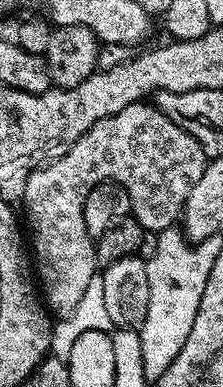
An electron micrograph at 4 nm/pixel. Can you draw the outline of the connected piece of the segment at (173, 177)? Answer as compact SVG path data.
M141 101L126 105L122 113L107 115L102 121L90 125L90 129L86 129L86 133L82 133L78 141L74 141L65 155L32 171L24 183L22 204L24 203L24 211L28 214L28 231L32 234L30 251L31 254L32 251L36 254L34 275L47 310L56 317L69 317L75 313L75 307L86 292L84 251L91 252L94 241L86 233L82 209L94 185L109 181L122 184L126 193L130 193L131 218L138 220L145 232L159 233L181 218L187 197L202 177L205 166L206 156L202 145L198 145L198 141L194 141L194 137L190 137L186 129L178 129L178 125L174 125L174 121L170 121L170 117L166 117L151 102Z

